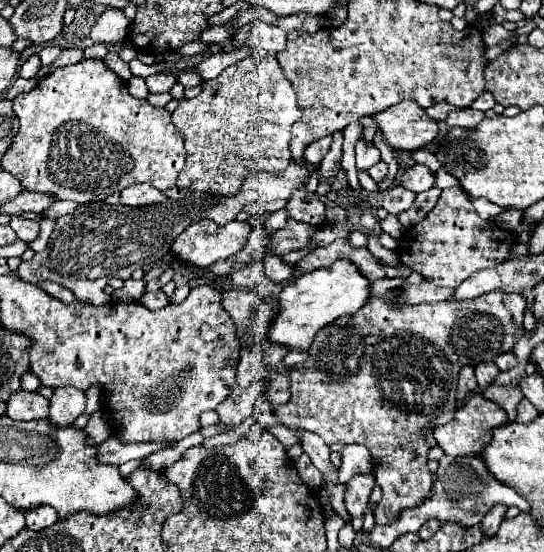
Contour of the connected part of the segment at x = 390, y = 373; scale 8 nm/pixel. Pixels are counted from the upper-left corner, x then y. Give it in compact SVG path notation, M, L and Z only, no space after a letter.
M392 289L392 295L394 299L386 299L386 297L370 297L366 301L366 305L350 315L350 317L340 317L336 321L332 321L330 325L326 325L324 329L320 329L308 349L308 359L296 367L292 367L290 371L290 401L284 405L284 407L278 407L274 411L276 419L290 427L290 429L306 429L306 431L312 431L316 435L320 435L326 445L334 445L334 443L358 443L358 445L366 445L370 451L372 451L372 457L374 457L374 477L376 477L376 483L382 487L382 499L380 503L376 505L374 509L374 519L378 525L384 525L384 523L390 523L392 519L396 519L400 515L402 509L408 509L408 507L416 507L422 503L422 499L426 499L430 495L430 489L432 489L432 473L428 471L426 467L426 461L428 461L428 443L424 441L422 437L422 429L432 423L436 417L440 417L442 413L452 413L456 409L456 381L458 381L458 373L464 365L472 365L476 367L478 363L484 363L484 361L494 361L500 353L506 353L506 351L512 351L516 339L520 339L524 335L524 327L522 327L522 317L524 317L524 309L526 309L526 299L518 293L510 293L506 295L504 291L490 291L486 295L480 295L476 299L464 299L464 301L444 301L444 303L434 303L434 305L428 305L428 303L422 303L422 305L410 305L406 303L402 297L400 297L400 289Z

